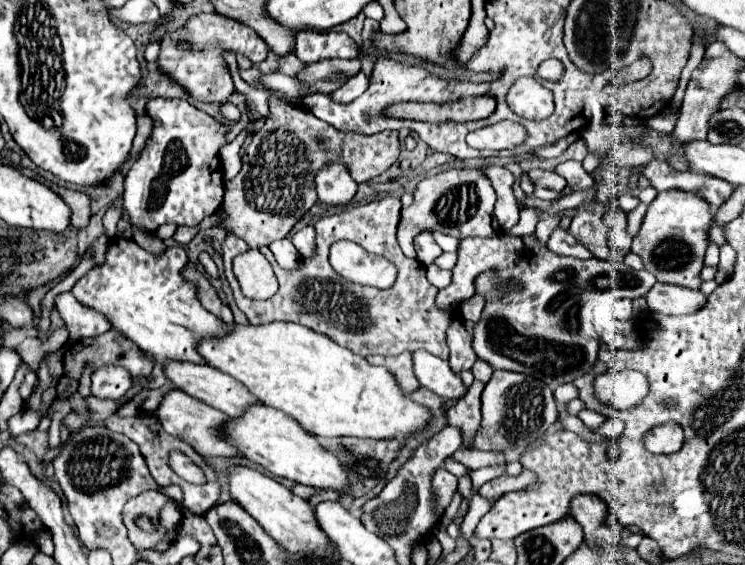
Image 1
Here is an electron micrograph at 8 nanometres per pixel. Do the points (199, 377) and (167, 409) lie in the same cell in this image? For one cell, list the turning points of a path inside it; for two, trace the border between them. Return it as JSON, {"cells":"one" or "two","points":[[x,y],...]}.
{"cells":"two","points":[[176,389],[186,392],[192,398],[197,398],[209,404],[212,408],[221,410],[229,417]]}

